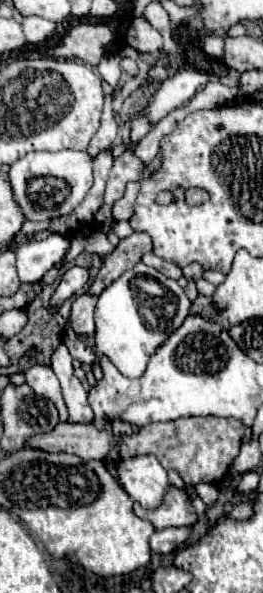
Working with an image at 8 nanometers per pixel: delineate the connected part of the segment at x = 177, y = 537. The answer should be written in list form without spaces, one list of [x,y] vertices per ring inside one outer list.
[[[168,527],[168,529],[156,531],[150,539],[150,547],[162,555],[172,553],[188,541],[190,533],[192,533],[192,527]]]

